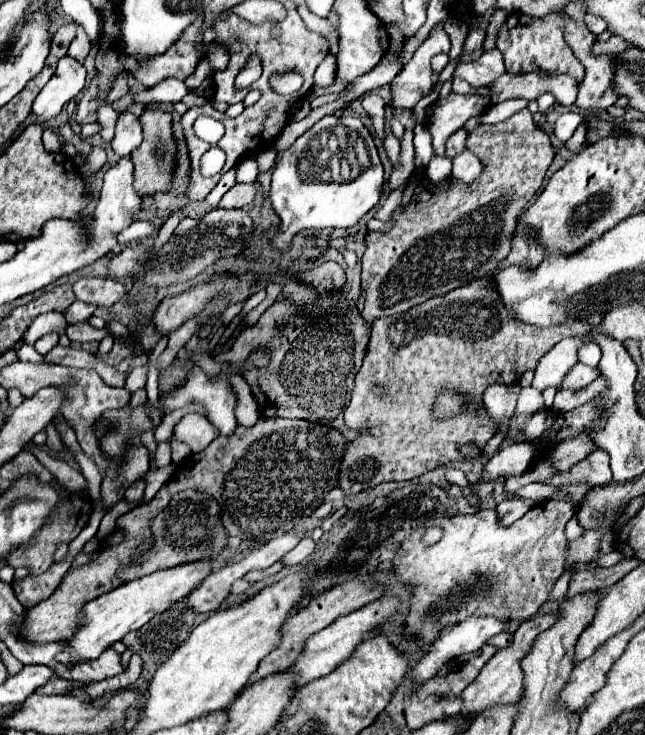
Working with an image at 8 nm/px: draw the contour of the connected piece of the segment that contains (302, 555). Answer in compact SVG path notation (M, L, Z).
M305 537L305 539L301 539L283 559L281 559L281 563L285 565L285 567L291 567L291 565L299 565L301 561L305 561L307 559L307 555L311 555L313 553L313 549L315 549L315 541L311 539L311 537Z

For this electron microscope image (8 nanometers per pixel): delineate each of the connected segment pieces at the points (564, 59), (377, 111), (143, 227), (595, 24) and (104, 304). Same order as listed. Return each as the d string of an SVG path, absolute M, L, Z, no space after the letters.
M551 13L541 19L521 15L521 19L517 21L507 21L507 31L499 37L499 51L503 53L507 73L511 75L525 75L529 71L545 75L569 73L577 77L577 81L583 81L585 69L581 61L573 55L571 47L565 43L563 31L565 31L565 15L559 13Z
M365 95L361 99L363 107L367 109L369 117L373 119L373 125L375 125L376 136L379 139L383 139L383 111L385 111L385 101L379 97L379 95Z
M139 219L139 221L131 223L129 229L123 229L123 231L121 231L119 243L131 243L131 241L137 241L137 239L151 237L155 231L157 231L157 225L155 225L155 223L145 221L145 219Z
M587 13L587 15L585 15L585 25L587 25L587 29L589 29L593 35L599 35L599 33L607 31L607 21L601 19L599 15L593 15L593 13Z
M89 277L89 279L79 279L73 285L75 297L81 303L95 305L99 309L109 309L115 303L119 303L127 291L119 281L107 279L107 277Z

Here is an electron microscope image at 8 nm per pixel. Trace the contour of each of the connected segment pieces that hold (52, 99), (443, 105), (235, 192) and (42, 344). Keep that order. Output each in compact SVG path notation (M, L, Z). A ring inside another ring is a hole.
M71 57L59 59L55 75L41 89L41 93L33 103L33 113L43 121L57 117L63 105L71 101L85 87L85 79L87 79L87 71L79 61Z
M451 93L447 99L437 101L431 115L425 121L425 127L433 135L433 149L435 155L445 157L445 143L447 139L465 125L471 115L477 115L485 109L489 97L481 95L457 95Z
M253 181L253 183L239 183L239 185L231 187L223 195L223 199L219 203L219 209L245 207L245 205L249 205L255 199L255 193L257 193L257 181Z
M49 333L49 335L41 337L41 339L35 343L35 349L43 355L43 353L47 353L53 345L57 345L57 341L59 341L59 333Z

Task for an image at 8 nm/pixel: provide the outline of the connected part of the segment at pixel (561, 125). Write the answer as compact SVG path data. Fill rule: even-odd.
M575 111L563 113L563 115L555 121L555 137L557 137L561 143L569 141L581 121L583 121L583 115L581 115L581 113L575 113Z

